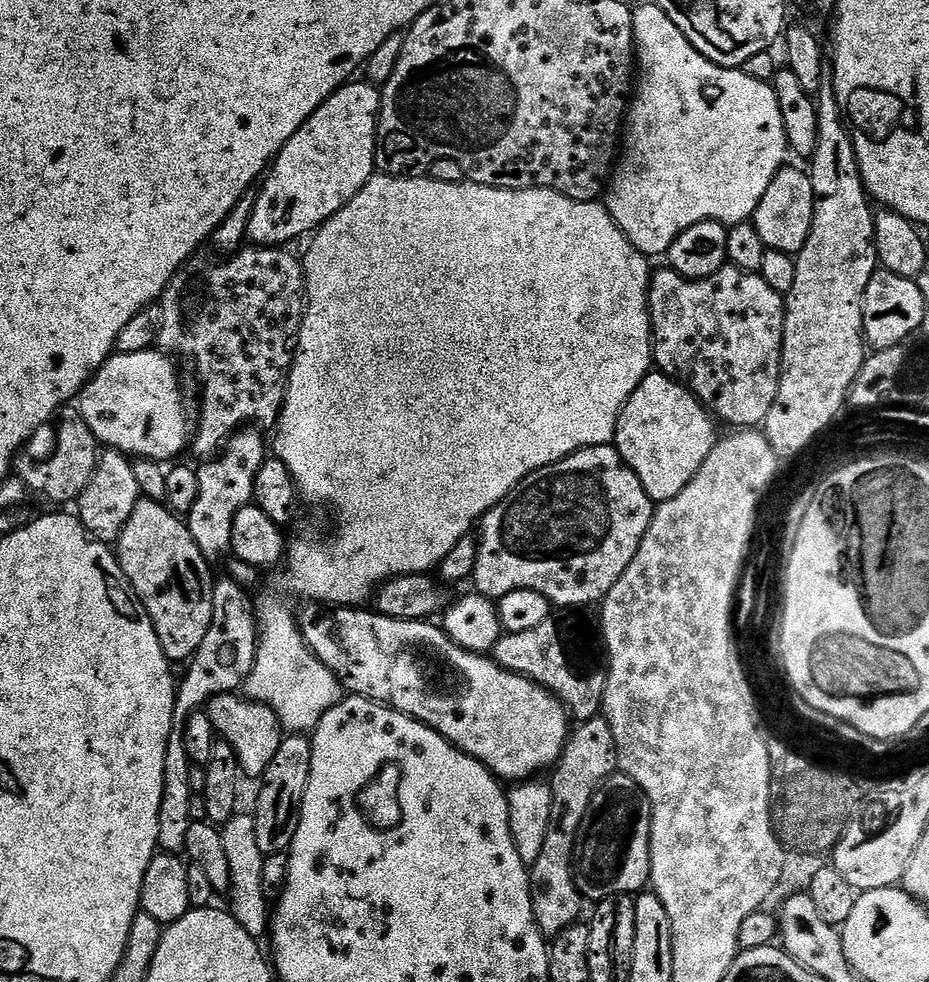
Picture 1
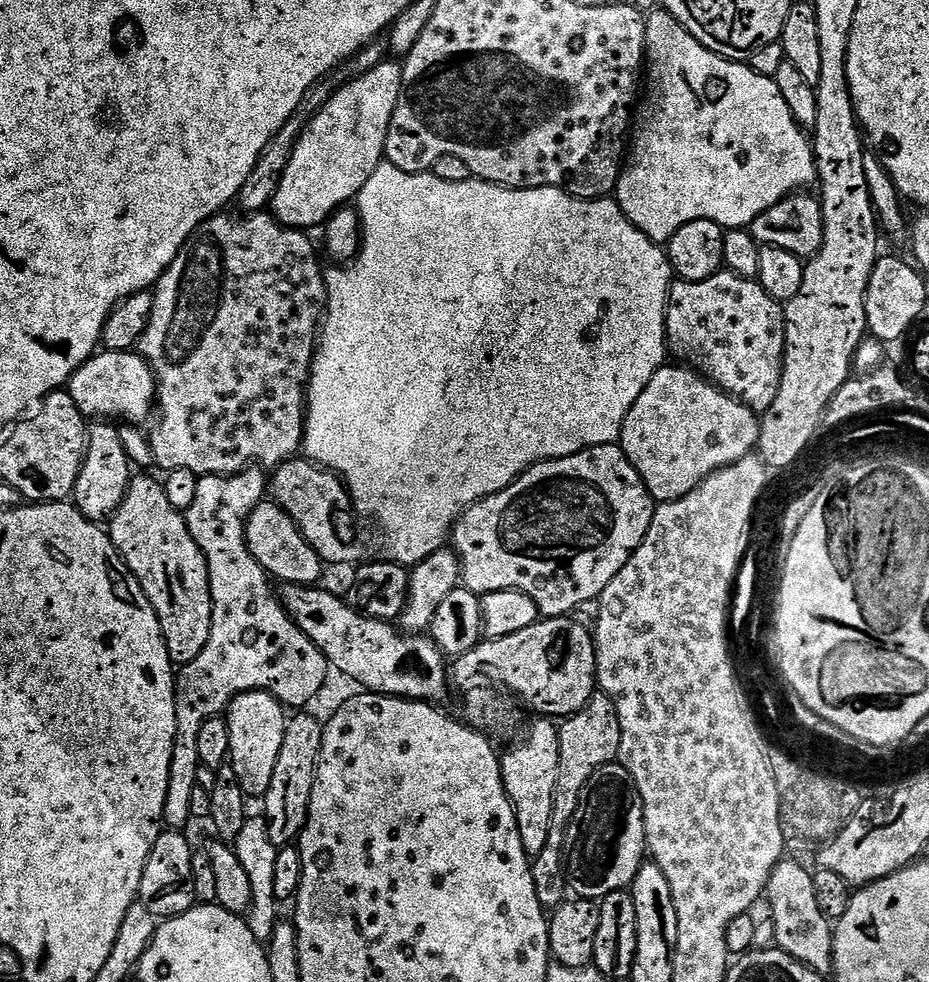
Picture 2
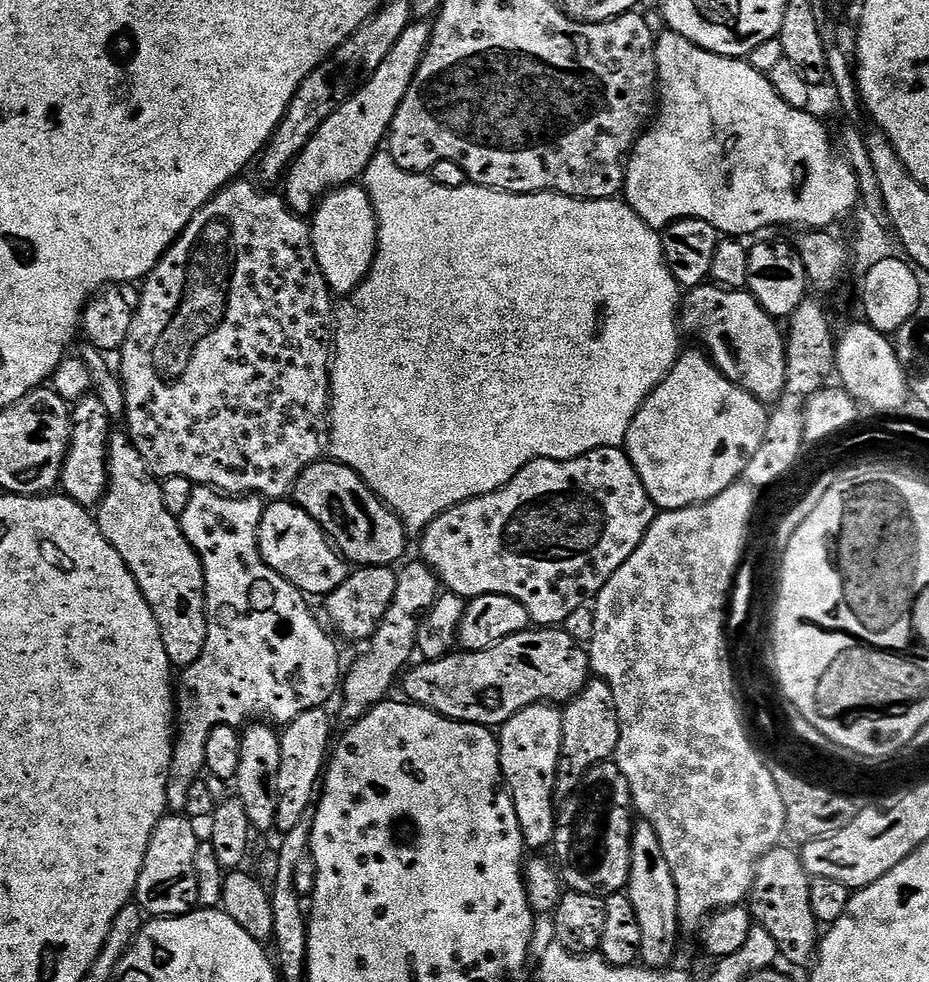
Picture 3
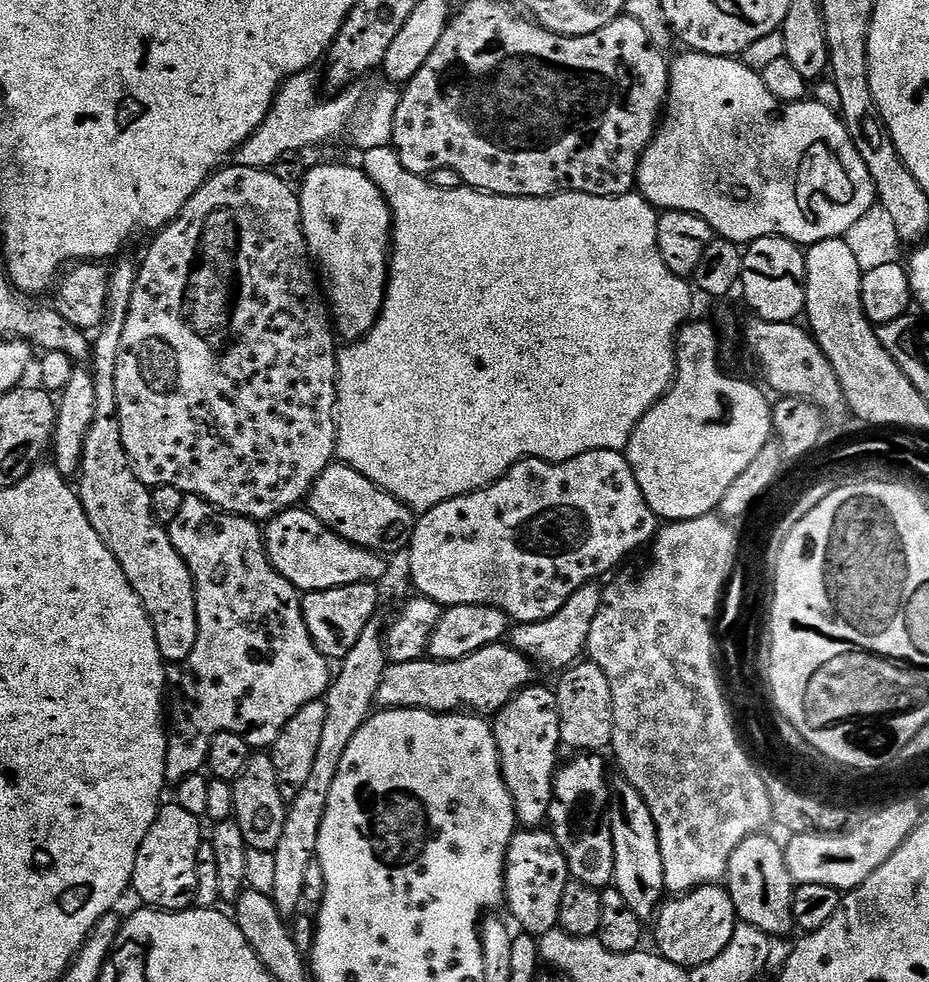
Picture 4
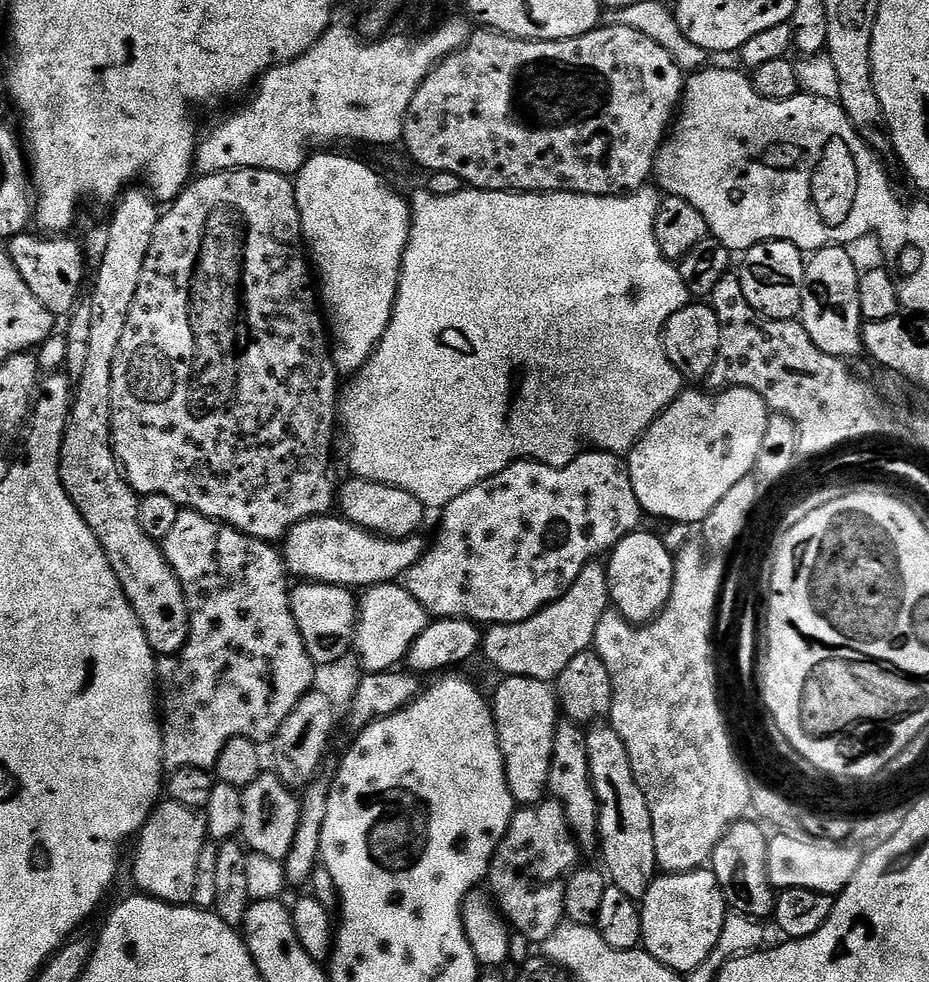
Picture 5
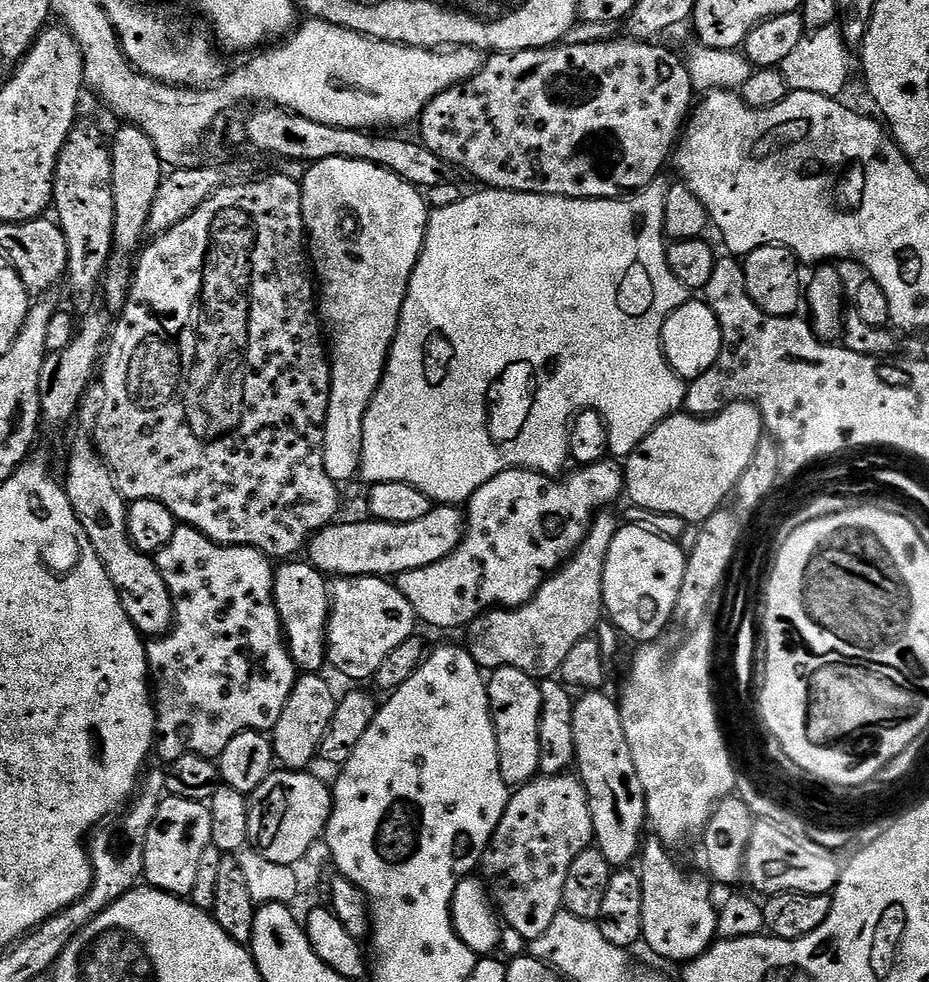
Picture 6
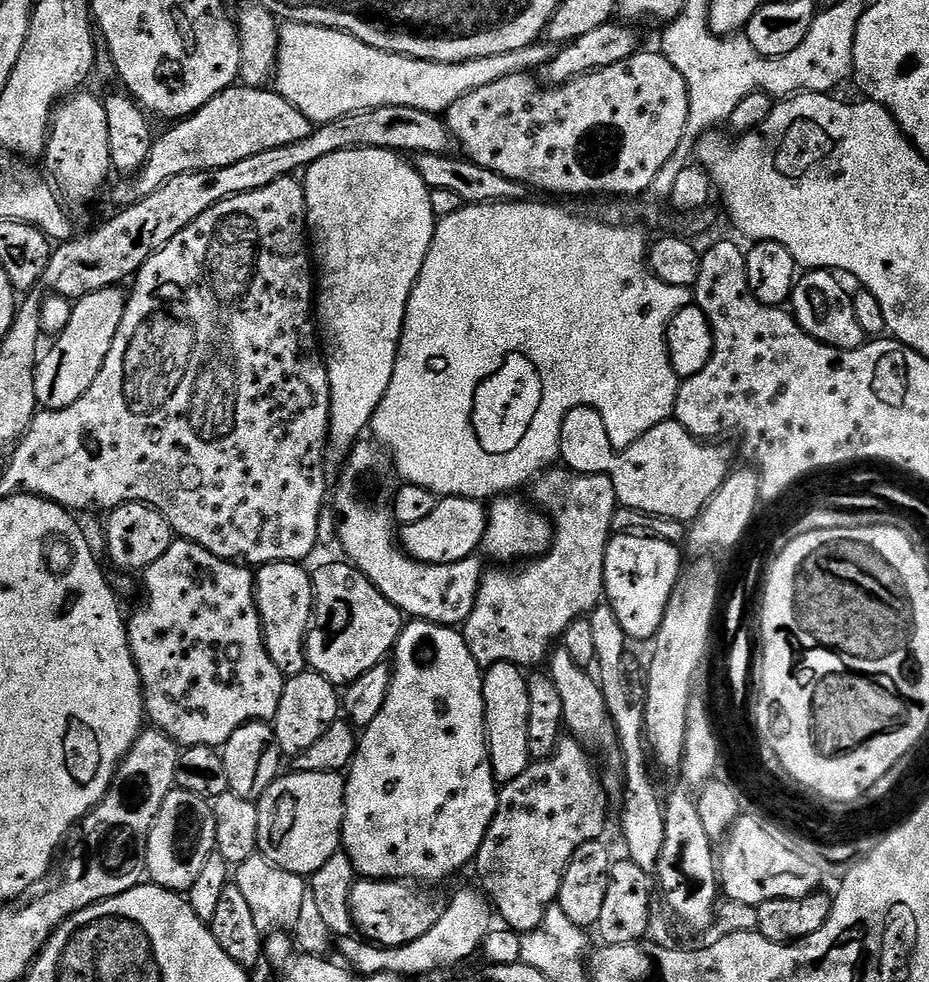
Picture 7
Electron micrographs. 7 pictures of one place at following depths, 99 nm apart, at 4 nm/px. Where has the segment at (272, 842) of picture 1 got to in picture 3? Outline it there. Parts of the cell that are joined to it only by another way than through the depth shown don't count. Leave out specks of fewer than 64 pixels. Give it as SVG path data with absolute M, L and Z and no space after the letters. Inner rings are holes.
M324 708L306 710L306 714L298 714L298 718L283 725L280 732L282 762L278 766L276 779L277 833L283 834L298 826L298 822L313 807L314 797L317 795L318 785L326 771L326 761L330 756L332 720L326 713Z

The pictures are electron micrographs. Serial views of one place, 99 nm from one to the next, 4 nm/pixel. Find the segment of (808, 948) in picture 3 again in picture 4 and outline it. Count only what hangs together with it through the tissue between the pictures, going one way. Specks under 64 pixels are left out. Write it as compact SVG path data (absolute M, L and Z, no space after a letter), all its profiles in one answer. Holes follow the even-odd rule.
M757 834L746 838L746 842L734 850L728 867L726 887L736 907L737 917L760 928L771 938L776 938L780 930L784 934L794 930L792 906L796 883L786 866L782 844L768 835Z

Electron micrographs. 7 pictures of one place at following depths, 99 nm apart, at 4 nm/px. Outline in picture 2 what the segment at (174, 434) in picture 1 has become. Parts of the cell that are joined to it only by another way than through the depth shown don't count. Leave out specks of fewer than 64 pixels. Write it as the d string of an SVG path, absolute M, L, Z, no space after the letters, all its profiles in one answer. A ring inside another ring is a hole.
M136 350L97 351L68 379L66 390L70 398L74 398L78 410L88 418L107 418L112 422L121 420L140 426L157 407L156 375L152 372L151 364Z

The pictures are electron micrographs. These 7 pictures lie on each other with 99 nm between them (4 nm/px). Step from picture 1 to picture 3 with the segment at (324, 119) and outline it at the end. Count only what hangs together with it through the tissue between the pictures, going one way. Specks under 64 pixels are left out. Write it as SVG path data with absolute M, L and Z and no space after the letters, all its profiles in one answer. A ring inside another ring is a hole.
M413 22L402 38L398 38L386 62L382 62L372 77L345 104L338 106L334 114L322 122L322 126L318 126L310 142L306 142L304 149L296 155L282 184L282 192L291 211L311 213L332 189L355 184L363 177L366 166L370 166L385 143L394 114L402 98L406 98L406 90L426 54L431 37L432 30L427 23Z

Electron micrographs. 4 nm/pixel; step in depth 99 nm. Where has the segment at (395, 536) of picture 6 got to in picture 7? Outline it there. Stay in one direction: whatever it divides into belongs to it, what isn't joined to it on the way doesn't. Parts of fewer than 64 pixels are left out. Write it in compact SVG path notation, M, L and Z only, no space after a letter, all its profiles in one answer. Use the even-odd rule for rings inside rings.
M445 496L434 506L434 514L403 525L398 532L398 543L406 555L423 564L453 564L480 552L487 525L488 509L481 501L465 496Z

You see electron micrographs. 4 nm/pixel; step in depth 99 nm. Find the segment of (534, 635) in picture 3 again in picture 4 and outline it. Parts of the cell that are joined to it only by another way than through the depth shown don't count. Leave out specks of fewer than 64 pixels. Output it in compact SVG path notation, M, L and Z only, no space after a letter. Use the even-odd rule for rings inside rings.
M508 642L491 644L461 660L425 658L414 662L389 663L386 674L382 676L382 686L378 686L376 702L384 710L421 708L427 712L443 712L445 714L456 714L461 710L467 710L469 713L488 718L502 711L523 688L529 687L535 681L532 679L535 678L536 671L538 671L537 665Z

